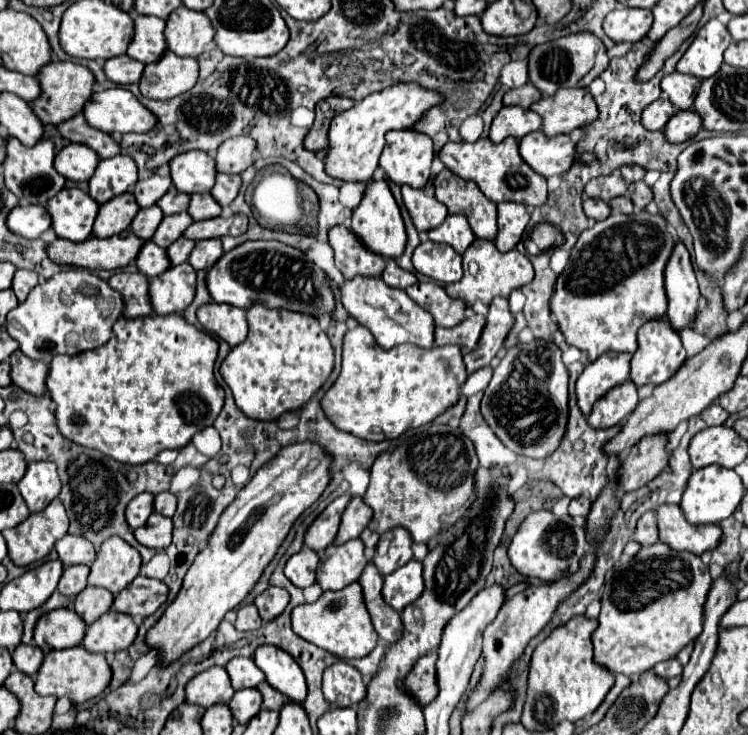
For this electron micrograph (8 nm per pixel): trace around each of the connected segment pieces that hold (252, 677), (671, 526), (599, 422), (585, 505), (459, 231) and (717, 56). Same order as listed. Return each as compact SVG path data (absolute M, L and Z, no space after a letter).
M250 657L230 659L226 665L226 671L236 691L246 689L246 687L256 687L260 681L264 681L264 673L256 667L256 663Z
M662 503L656 511L658 521L658 533L660 541L670 545L676 551L692 551L696 555L702 555L704 551L710 551L720 541L720 527L718 525L690 525L684 519L684 513L680 511L680 505Z
M626 381L620 387L610 389L600 397L588 417L588 425L594 429L608 429L626 419L638 405L638 389L632 381Z
M576 497L570 501L570 507L568 507L568 513L572 517L586 517L590 511L590 499L588 497Z
M448 215L442 225L428 231L428 239L436 243L446 243L458 253L464 253L466 247L474 241L474 233L470 231L464 215Z
M710 19L694 37L692 45L678 61L676 71L694 75L698 79L712 77L722 65L722 53L732 43L732 37L718 19Z

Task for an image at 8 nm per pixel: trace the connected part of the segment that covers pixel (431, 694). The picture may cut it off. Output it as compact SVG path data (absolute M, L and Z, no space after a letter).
M436 651L434 653L428 653L424 657L420 657L416 661L416 665L412 667L412 671L408 673L408 677L402 681L404 689L408 693L412 693L418 703L426 705L430 703L432 699L436 699Z

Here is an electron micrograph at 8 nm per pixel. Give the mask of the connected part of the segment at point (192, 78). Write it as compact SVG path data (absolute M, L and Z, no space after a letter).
M170 49L162 59L146 65L140 79L140 93L148 99L172 99L196 85L198 63L192 57L176 57Z

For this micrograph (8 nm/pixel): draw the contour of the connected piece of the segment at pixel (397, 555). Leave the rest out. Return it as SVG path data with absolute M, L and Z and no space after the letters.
M396 527L396 531L380 535L372 561L382 575L388 575L412 559L412 539L408 539L408 531L404 531L404 527Z

